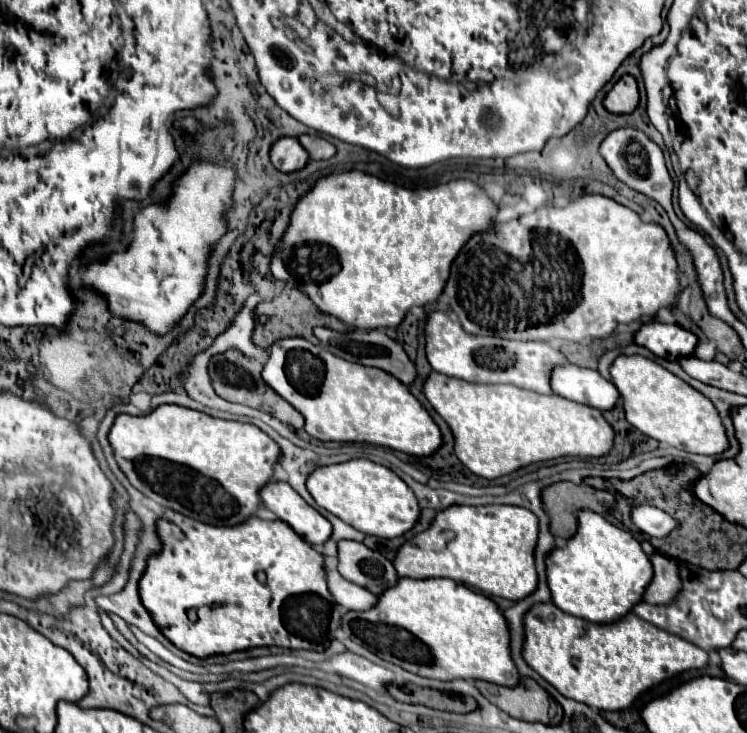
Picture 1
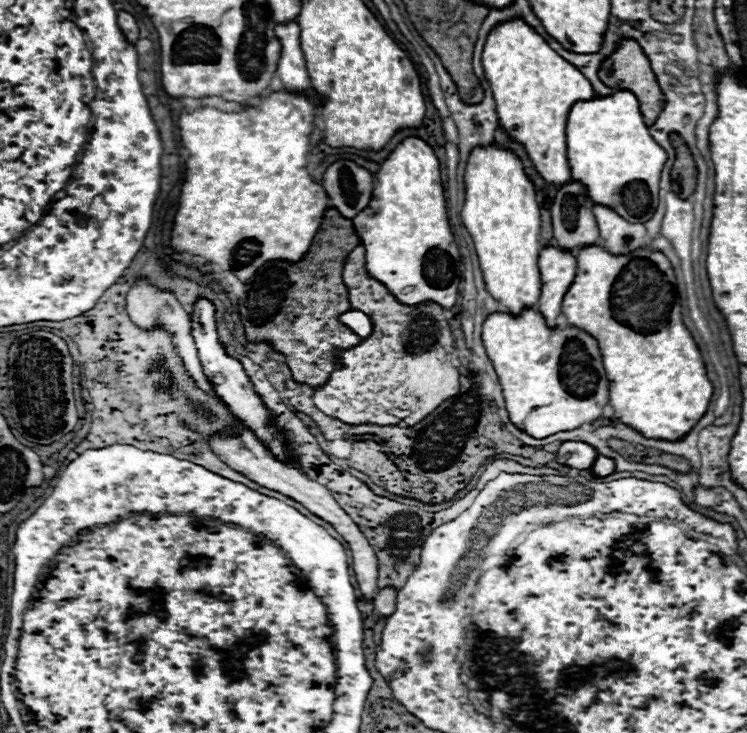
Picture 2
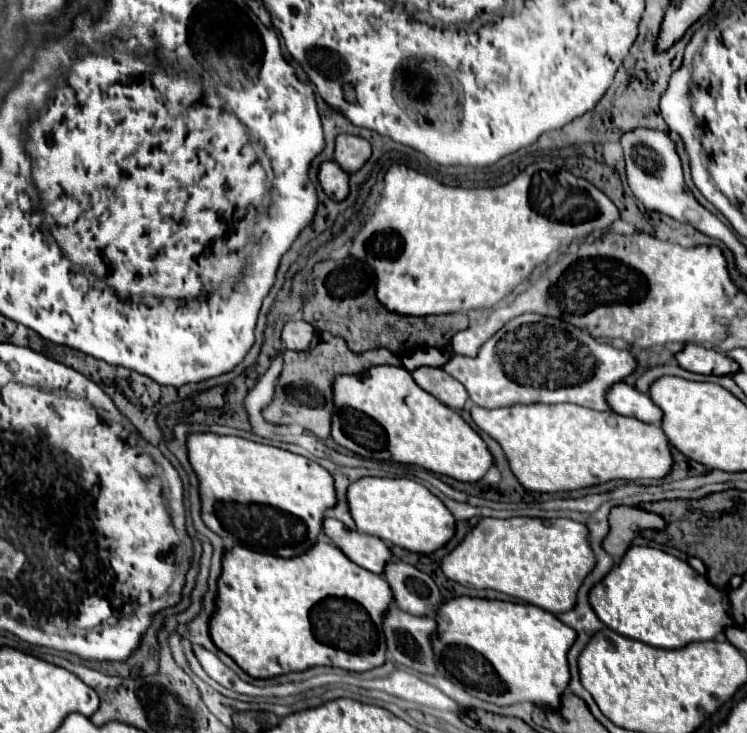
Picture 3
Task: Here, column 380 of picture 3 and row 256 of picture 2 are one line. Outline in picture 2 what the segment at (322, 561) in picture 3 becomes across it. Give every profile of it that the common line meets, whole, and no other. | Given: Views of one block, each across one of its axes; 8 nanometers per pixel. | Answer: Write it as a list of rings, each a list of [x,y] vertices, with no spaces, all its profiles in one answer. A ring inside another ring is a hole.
[[[586,246],[586,248],[580,248],[576,252],[576,262],[578,262],[578,268],[576,268],[576,278],[572,282],[572,286],[568,288],[566,296],[564,296],[564,302],[562,302],[562,312],[568,320],[570,326],[576,326],[588,334],[592,334],[596,340],[598,340],[598,346],[600,346],[600,352],[602,352],[602,362],[604,362],[604,368],[606,368],[606,376],[608,376],[608,382],[610,382],[610,406],[614,408],[614,416],[622,422],[622,424],[628,424],[632,426],[634,430],[638,430],[644,438],[660,438],[660,440],[682,440],[692,428],[694,424],[706,414],[708,410],[708,404],[712,400],[712,394],[714,394],[714,388],[706,376],[706,368],[704,368],[704,362],[702,362],[702,356],[700,356],[700,350],[694,342],[694,338],[690,336],[690,332],[686,330],[686,326],[682,324],[682,314],[680,314],[680,296],[678,296],[678,290],[676,290],[676,276],[674,276],[674,270],[668,262],[668,258],[662,254],[662,252],[654,252],[654,250],[640,250],[632,256],[614,256],[610,252],[606,252],[604,248],[600,246]]]

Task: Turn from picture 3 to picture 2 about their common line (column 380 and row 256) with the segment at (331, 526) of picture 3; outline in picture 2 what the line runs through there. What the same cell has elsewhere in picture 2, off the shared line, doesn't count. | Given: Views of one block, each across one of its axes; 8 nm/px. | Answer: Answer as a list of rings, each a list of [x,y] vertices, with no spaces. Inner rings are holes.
[[[546,246],[538,258],[542,274],[542,296],[538,300],[538,310],[550,328],[556,328],[556,318],[562,310],[564,294],[568,292],[576,276],[576,258],[570,252]]]

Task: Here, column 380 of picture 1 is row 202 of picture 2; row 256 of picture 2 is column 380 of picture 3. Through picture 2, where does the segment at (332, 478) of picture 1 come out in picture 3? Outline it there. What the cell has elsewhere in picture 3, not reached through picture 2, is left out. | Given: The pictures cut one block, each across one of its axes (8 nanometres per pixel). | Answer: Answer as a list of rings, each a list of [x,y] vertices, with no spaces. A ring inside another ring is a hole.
[[[360,478],[348,488],[348,504],[358,532],[378,536],[410,552],[430,554],[442,548],[456,532],[456,520],[442,500],[408,478]]]

